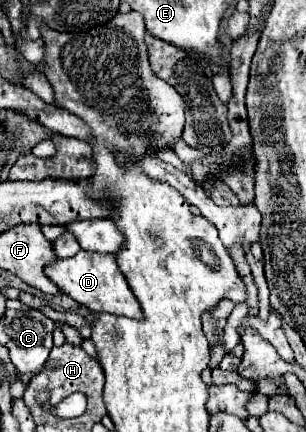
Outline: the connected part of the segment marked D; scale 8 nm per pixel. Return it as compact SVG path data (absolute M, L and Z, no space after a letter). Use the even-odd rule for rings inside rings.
M79 251L73 257L67 259L55 259L45 267L45 275L71 299L75 299L79 305L85 305L93 311L107 311L113 315L125 315L125 317L141 317L141 307L131 293L125 275L121 275L115 255L95 253L95 251Z

